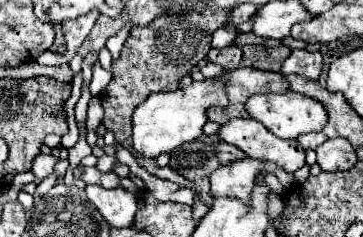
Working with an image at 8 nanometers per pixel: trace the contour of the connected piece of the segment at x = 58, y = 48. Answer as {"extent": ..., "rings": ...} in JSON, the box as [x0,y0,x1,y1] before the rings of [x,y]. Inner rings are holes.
{"extent":[50,22,66,54],"rings":[[[54,22],[52,26],[54,26],[54,30],[56,30],[56,40],[54,40],[54,44],[50,46],[50,52],[54,52],[54,54],[64,54],[64,52],[66,52],[66,42],[64,42],[64,36],[62,36],[62,24],[60,24],[60,22]]]}

